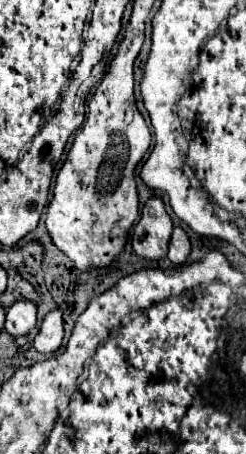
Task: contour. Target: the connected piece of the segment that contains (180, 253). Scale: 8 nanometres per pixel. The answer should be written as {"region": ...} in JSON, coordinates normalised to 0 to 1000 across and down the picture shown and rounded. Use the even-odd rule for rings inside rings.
{"region":[[[711,502],[711,507],[703,507],[703,520],[695,520],[695,533],[687,533],[687,573],[695,573],[711,586],[752,581],[768,555],[776,555],[768,520],[760,520],[736,502]]]}

